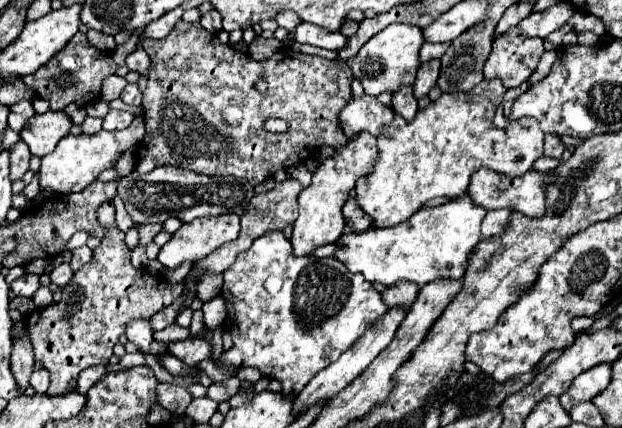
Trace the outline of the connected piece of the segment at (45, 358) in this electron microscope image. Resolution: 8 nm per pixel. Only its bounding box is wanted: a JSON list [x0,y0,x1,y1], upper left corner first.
[26,201,184,396]

